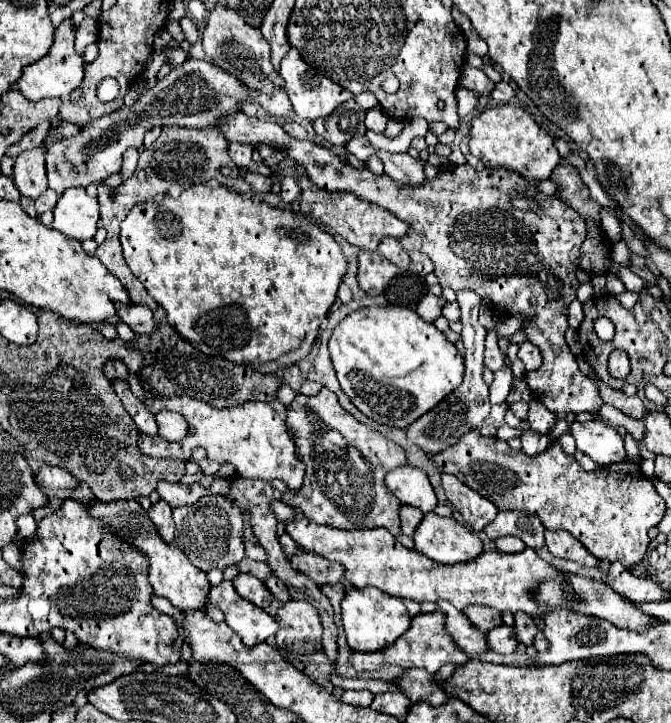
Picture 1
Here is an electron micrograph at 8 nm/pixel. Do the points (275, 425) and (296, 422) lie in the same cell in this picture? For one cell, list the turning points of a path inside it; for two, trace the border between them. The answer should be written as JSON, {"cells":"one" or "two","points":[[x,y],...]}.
{"cells":"two","points":[[286,407],[286,429],[291,433],[292,439],[296,444],[298,457],[305,465],[303,487],[297,493]]}

